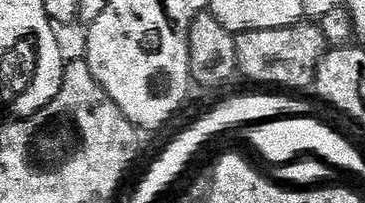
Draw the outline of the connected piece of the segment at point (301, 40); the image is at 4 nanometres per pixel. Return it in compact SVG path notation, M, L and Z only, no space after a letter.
M304 20L289 28L247 30L244 34L234 35L238 73L251 82L268 82L271 88L284 86L287 90L303 90L307 86L308 89L315 81L319 62L329 46L315 26L318 25Z

